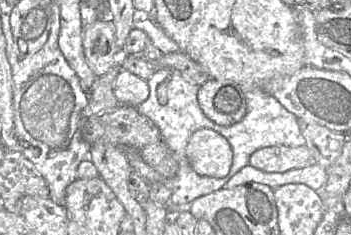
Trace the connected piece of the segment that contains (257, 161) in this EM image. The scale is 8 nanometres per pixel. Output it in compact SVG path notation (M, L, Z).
M302 145L258 149L250 156L248 164L265 172L285 172L303 168L313 163L311 151L306 145Z

